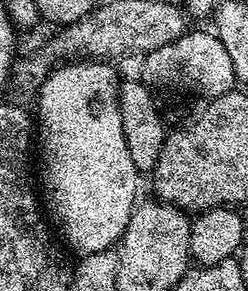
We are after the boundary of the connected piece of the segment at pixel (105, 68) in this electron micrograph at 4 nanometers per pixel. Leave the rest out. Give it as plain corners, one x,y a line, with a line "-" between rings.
87,57
77,58
75,61
64,61
53,66
44,82
41,83
38,92
40,99
40,119
38,115
38,147
40,143
40,183
38,179
38,191
42,196
42,207
50,220
51,226
77,251
77,256
93,255
115,248
120,238
124,235
126,225
132,216
132,208
137,206
136,178
138,172
134,161
130,161
130,149
126,149
126,133
122,133
122,113
120,112
120,84
121,76
116,76
116,71
111,62
97,61

